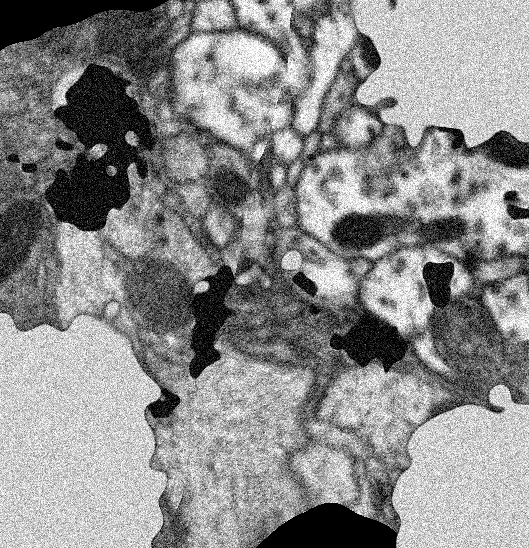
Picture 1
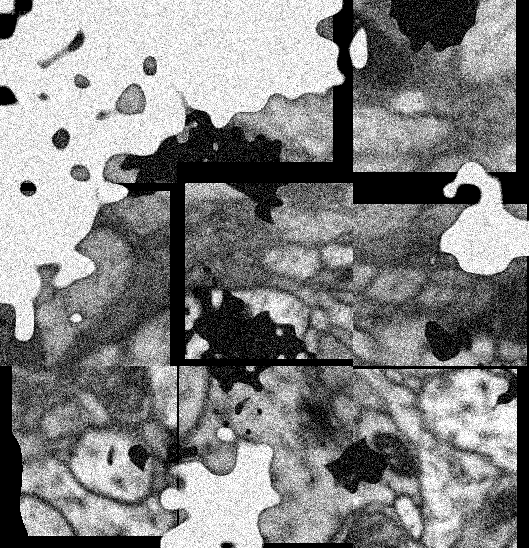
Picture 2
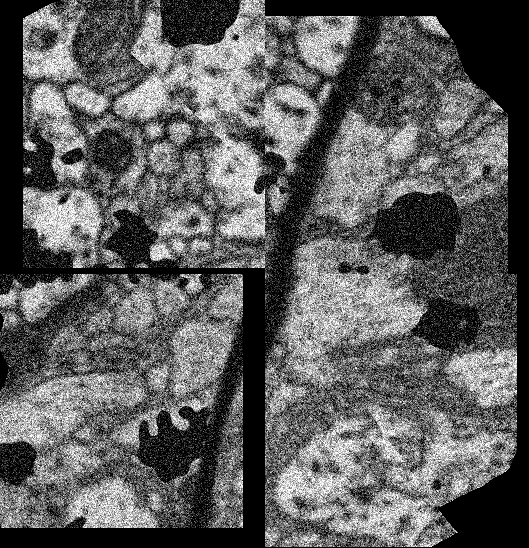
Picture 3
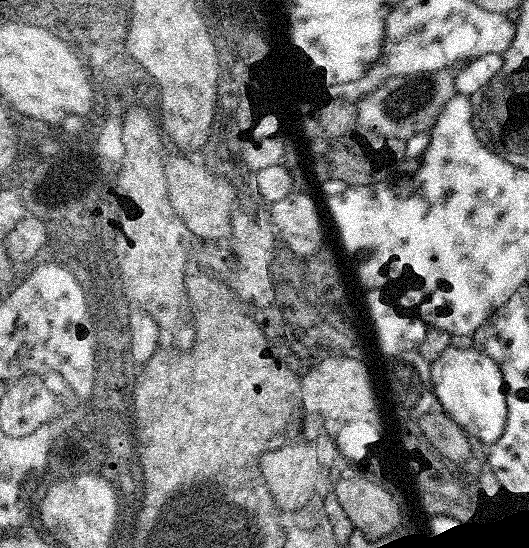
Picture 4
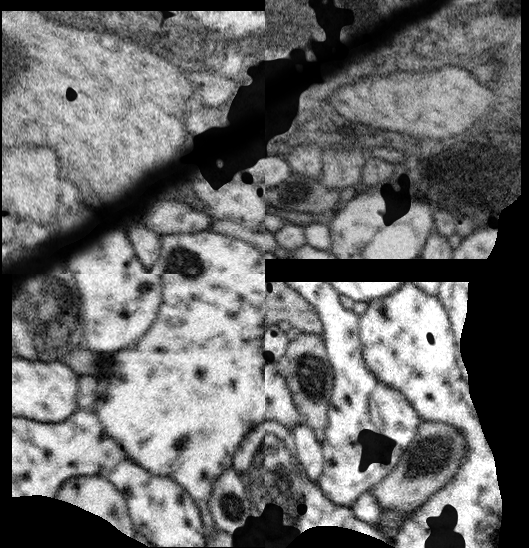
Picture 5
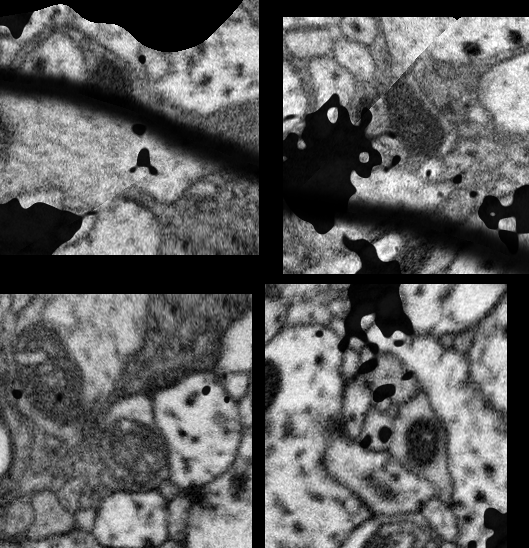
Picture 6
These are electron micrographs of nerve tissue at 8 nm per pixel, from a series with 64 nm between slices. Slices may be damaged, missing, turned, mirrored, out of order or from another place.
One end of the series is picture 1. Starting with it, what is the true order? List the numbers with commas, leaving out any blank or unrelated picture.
1, 6, 5, 2, 4, 3

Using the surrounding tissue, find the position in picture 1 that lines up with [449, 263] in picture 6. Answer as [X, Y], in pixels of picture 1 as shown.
[236, 148]

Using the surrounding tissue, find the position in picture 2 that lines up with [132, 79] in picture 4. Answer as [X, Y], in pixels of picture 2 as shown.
[493, 130]

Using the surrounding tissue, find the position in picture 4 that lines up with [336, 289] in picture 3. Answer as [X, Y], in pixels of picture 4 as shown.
[216, 410]

